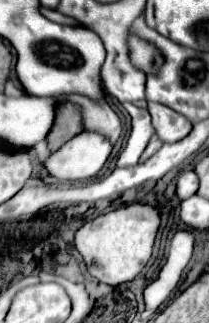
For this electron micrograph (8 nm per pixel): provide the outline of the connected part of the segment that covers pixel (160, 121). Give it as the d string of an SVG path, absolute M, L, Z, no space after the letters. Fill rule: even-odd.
M149 103L149 113L151 113L151 123L155 127L155 133L163 143L175 143L187 137L193 127L187 117L179 115L177 111L161 103Z

